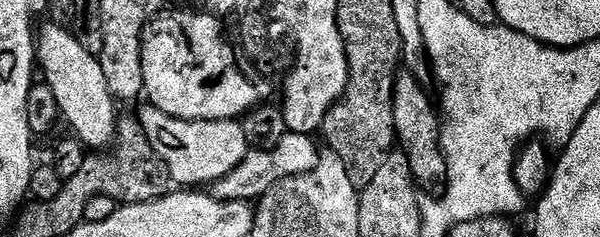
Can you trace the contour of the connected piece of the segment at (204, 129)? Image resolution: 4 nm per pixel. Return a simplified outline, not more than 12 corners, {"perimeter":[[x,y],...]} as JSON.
{"perimeter":[[145,105],[151,149],[174,184],[227,177],[251,144],[236,119],[187,121]]}

